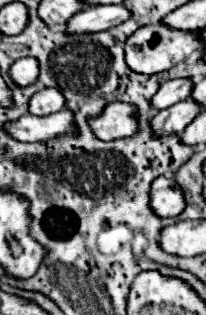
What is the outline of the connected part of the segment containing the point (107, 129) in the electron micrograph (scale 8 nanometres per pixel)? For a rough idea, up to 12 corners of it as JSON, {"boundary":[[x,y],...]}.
{"boundary":[[111,102],[87,118],[95,138],[133,136],[137,116],[131,104]]}

